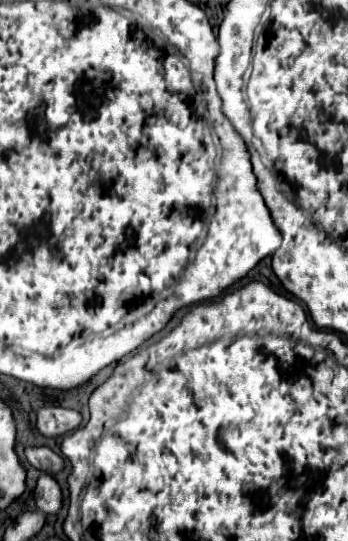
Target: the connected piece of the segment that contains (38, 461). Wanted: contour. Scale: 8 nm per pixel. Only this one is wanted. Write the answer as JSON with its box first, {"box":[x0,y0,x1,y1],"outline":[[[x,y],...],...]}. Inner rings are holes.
{"box":[26,447,64,475],"outline":[[[28,447],[26,449],[26,459],[32,467],[36,467],[38,471],[56,475],[64,469],[64,461],[60,455],[56,455],[52,449],[48,447]]]}

